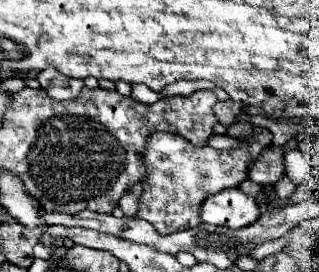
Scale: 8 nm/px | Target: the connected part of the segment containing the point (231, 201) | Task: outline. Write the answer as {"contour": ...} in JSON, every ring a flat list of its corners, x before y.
{"contour":[[227,188,223,192,209,196,201,204,201,212,199,212,203,222,217,226,227,224,229,228,243,228,255,222,259,214,261,210,255,204,255,200,243,194,239,188]]}

